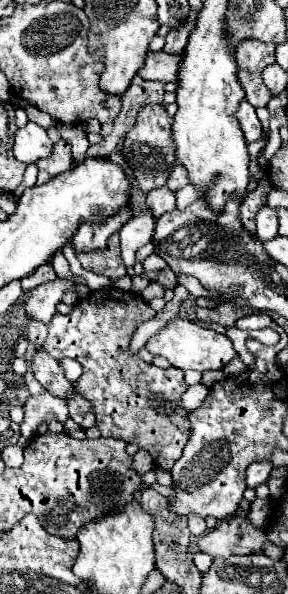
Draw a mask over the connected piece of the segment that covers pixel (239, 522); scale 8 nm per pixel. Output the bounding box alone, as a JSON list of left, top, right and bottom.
[195,516,267,558]

